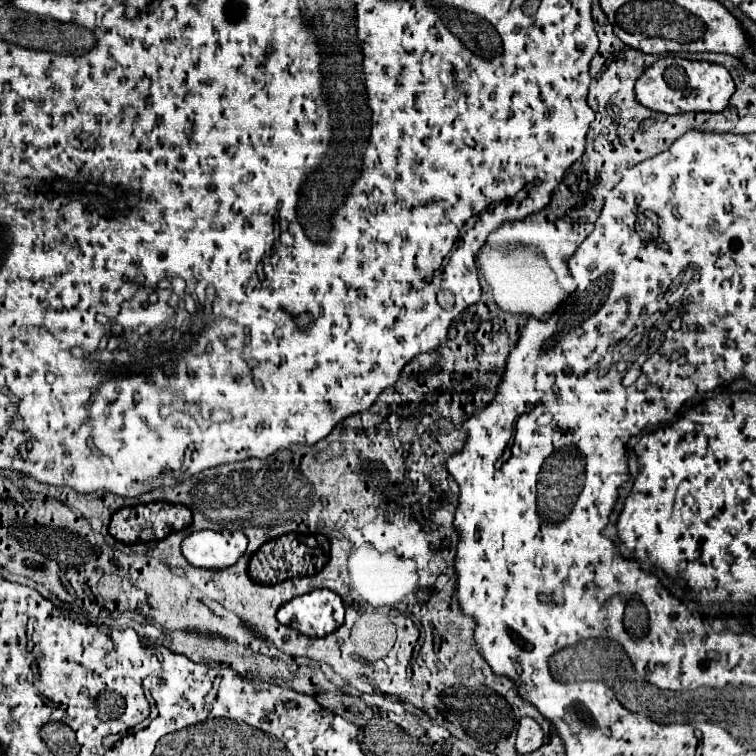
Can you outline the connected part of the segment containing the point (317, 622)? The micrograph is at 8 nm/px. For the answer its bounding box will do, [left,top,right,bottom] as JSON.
[278,590,344,636]

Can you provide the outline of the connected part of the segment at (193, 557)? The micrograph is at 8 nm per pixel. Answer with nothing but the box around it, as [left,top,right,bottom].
[182,532,246,570]

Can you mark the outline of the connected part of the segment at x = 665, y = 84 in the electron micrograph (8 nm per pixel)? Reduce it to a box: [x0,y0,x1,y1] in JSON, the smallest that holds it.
[636,58,734,112]

